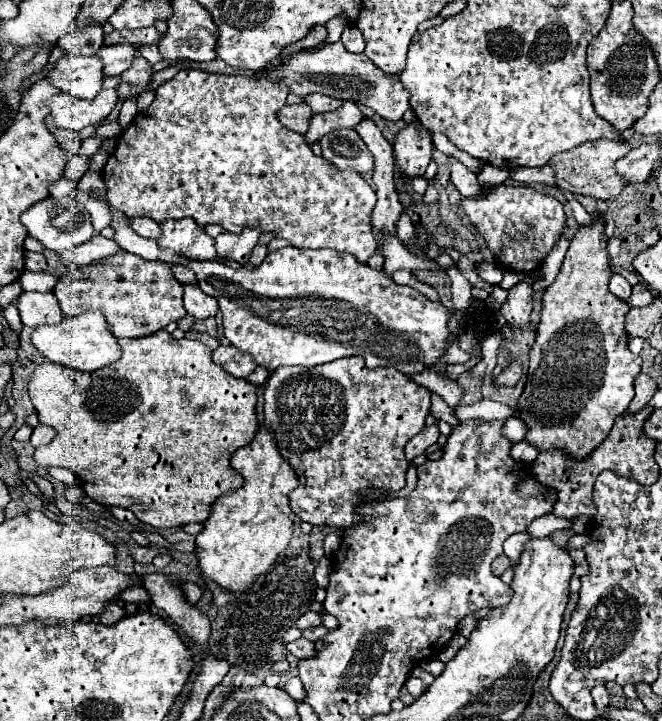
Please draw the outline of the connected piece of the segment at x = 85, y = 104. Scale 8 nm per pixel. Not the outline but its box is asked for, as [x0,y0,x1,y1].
[48,90,116,130]

